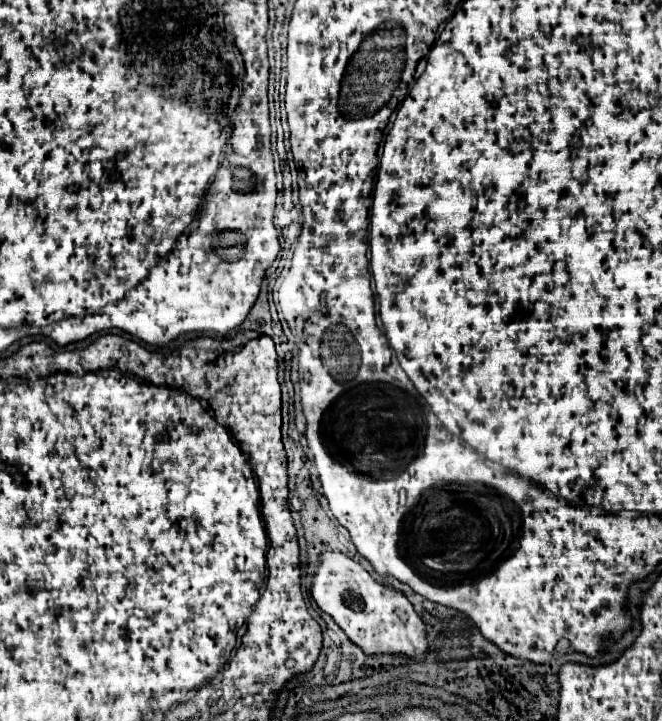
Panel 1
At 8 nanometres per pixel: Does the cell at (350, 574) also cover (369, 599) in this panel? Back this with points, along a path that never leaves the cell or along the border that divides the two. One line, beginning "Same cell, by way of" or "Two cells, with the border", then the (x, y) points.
Same cell, by way of (363, 585)

